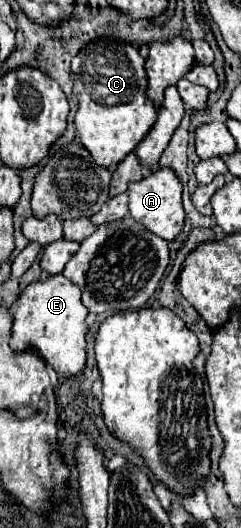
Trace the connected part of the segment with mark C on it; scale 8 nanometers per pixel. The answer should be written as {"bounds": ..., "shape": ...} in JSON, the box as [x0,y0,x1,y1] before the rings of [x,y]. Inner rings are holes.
{"bounds":[72,39,156,169],"shape":[[[98,39],[88,43],[72,59],[74,95],[78,97],[78,111],[74,117],[76,133],[82,147],[86,147],[96,165],[112,169],[148,135],[156,123],[156,107],[146,97],[146,71],[138,47],[112,39]]]}

